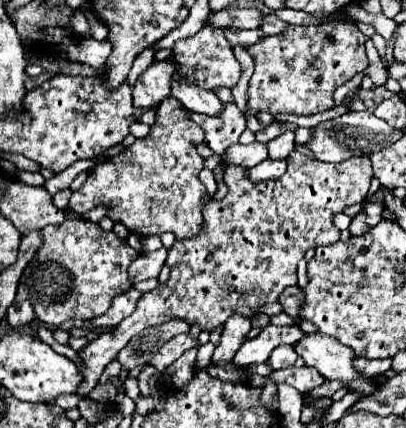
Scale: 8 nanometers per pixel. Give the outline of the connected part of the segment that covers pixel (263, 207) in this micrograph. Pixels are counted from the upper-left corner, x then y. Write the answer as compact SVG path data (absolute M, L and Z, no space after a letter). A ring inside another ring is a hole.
M294 150L288 158L286 174L278 180L252 184L246 168L226 166L224 182L228 194L222 200L210 200L202 208L202 232L188 240L176 240L168 250L168 284L158 284L152 292L146 292L138 300L136 310L114 332L100 334L78 352L82 382L76 394L88 396L106 364L116 358L132 336L148 326L168 322L170 318L186 318L190 324L198 322L202 330L214 330L232 314L250 318L258 306L276 302L284 288L296 286L296 266L308 248L340 240L340 230L332 224L332 216L350 204L364 202L372 182L372 166L368 156L326 164Z

